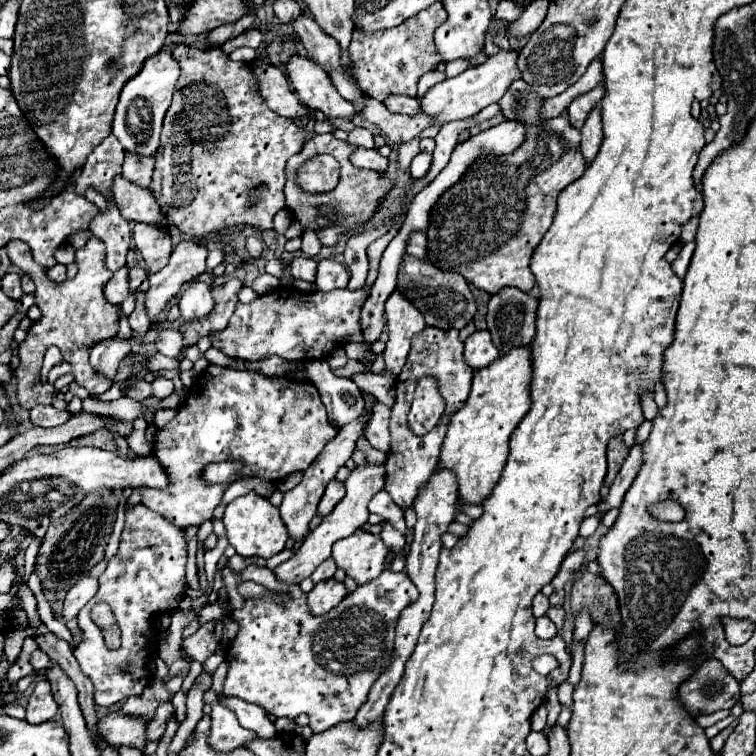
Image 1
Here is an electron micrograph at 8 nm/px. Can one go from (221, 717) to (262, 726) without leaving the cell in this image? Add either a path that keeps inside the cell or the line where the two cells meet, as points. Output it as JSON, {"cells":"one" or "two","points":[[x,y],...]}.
{"cells":"two","points":[[219,701],[219,703],[222,706],[228,707],[234,714],[236,714],[240,726],[253,730],[259,737]]}

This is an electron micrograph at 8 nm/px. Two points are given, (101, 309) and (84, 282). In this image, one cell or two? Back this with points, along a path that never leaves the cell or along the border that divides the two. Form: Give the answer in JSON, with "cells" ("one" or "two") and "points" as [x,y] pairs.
{"cells":"one","points":[[99,301]]}

